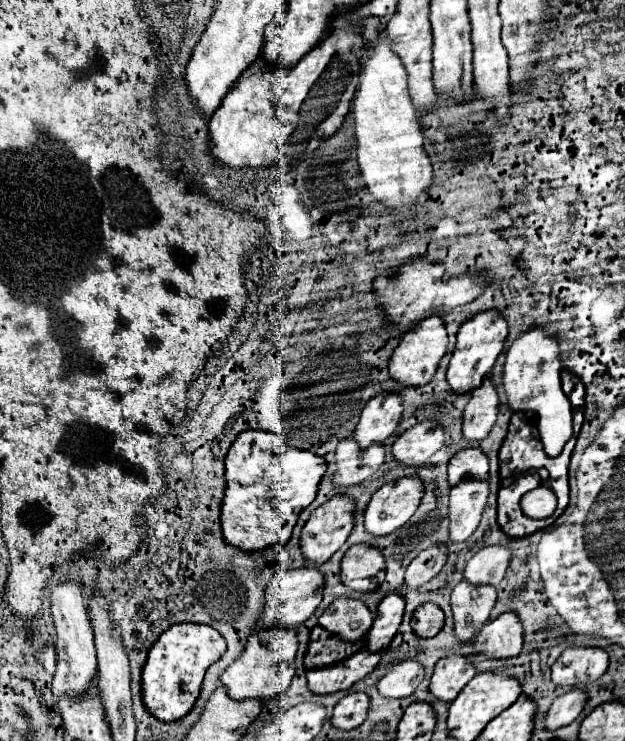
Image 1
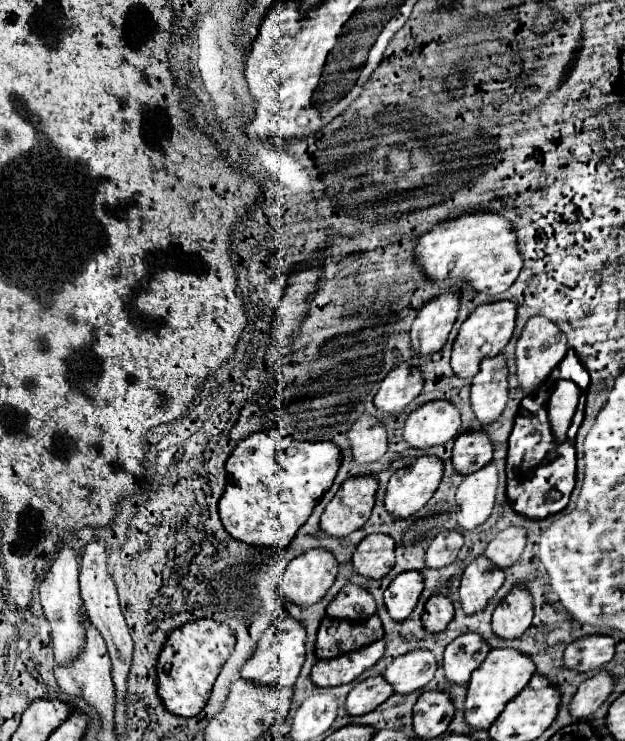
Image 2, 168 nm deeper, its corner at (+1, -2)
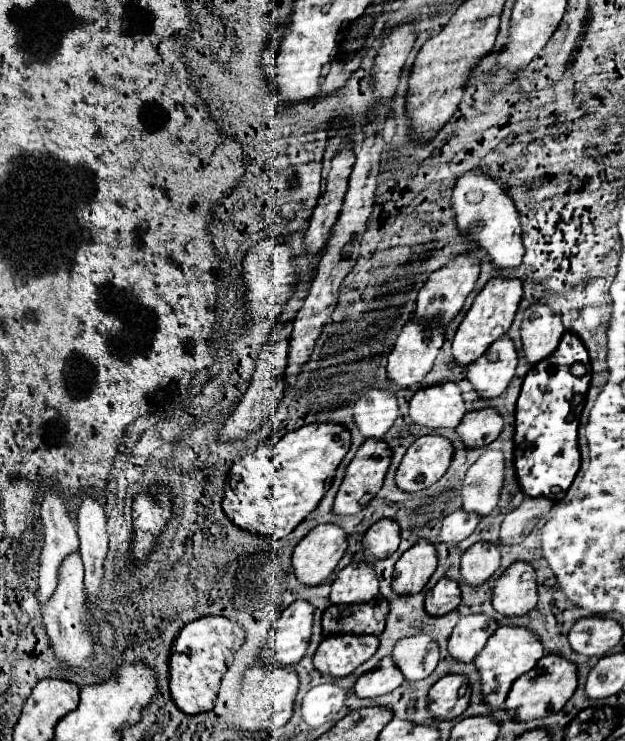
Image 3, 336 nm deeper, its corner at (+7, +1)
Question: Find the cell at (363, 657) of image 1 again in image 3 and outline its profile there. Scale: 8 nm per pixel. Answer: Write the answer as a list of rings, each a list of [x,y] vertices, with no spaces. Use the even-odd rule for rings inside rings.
[[[333,635],[321,641],[313,665],[321,675],[345,677],[363,665],[379,647],[375,635]]]

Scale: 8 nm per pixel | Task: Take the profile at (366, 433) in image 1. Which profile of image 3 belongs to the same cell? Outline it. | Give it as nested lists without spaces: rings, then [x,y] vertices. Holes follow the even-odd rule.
[[[411,321],[403,327],[389,353],[387,379],[393,385],[415,385],[431,371],[435,355],[443,343],[445,327],[421,327],[423,321]]]

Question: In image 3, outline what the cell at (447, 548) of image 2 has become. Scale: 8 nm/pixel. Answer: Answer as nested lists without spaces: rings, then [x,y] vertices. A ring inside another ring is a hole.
[[[455,511],[445,517],[441,531],[439,531],[439,541],[447,547],[455,547],[475,531],[477,523],[479,523],[479,515]]]

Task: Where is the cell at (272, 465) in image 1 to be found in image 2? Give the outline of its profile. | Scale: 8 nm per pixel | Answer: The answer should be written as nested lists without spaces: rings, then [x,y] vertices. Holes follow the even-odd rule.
[[[276,428],[247,436],[237,444],[227,460],[227,486],[219,500],[219,516],[223,526],[237,540],[251,546],[285,548],[295,532],[307,522],[321,496],[331,488],[343,456],[333,442],[299,442],[282,436]]]

